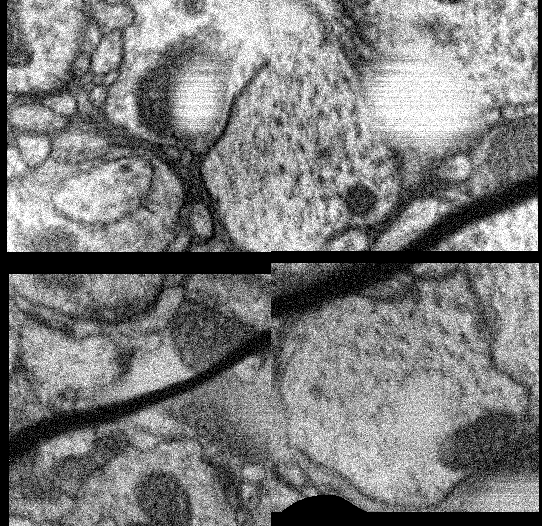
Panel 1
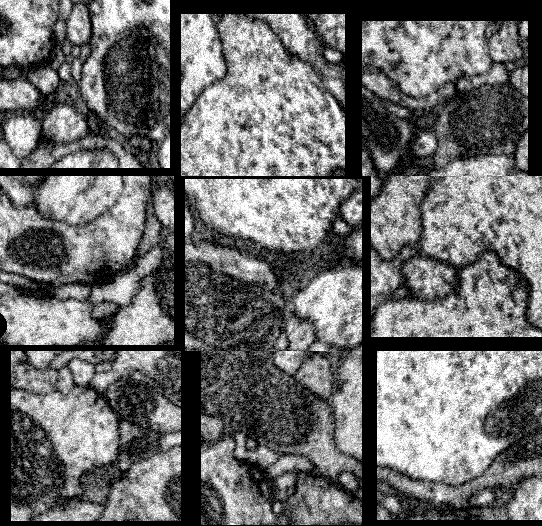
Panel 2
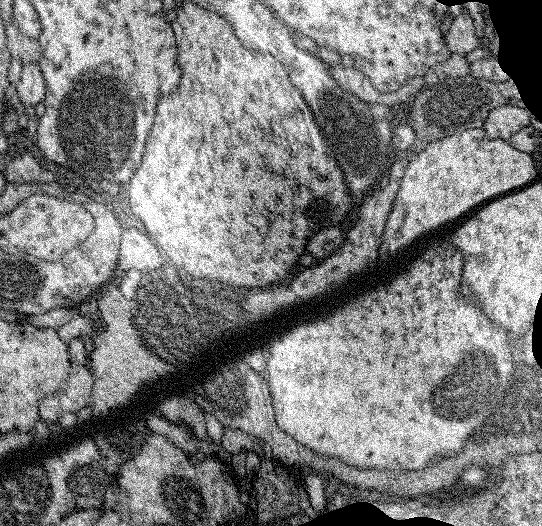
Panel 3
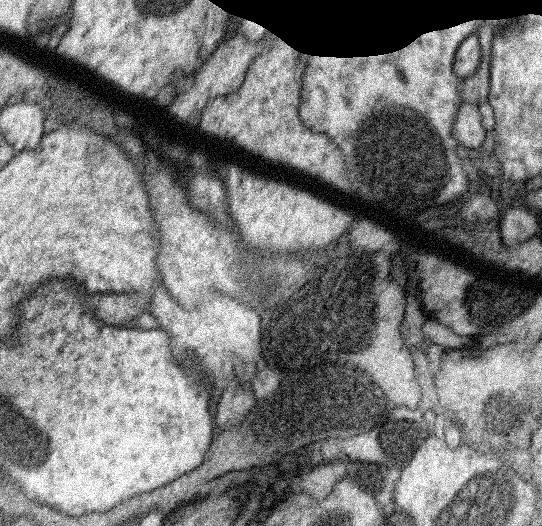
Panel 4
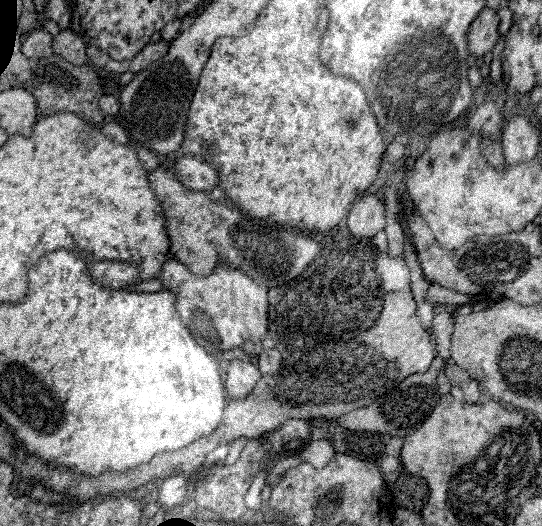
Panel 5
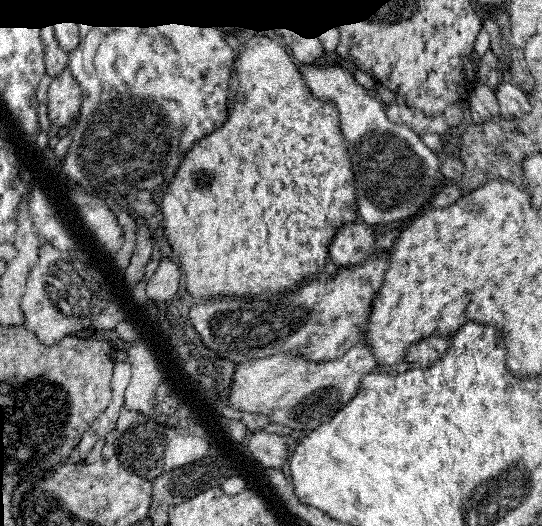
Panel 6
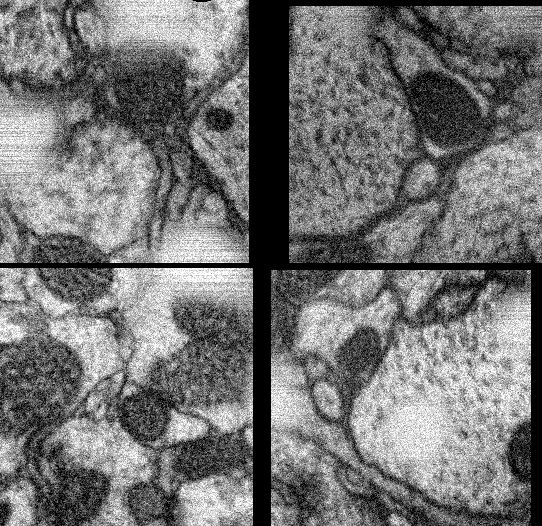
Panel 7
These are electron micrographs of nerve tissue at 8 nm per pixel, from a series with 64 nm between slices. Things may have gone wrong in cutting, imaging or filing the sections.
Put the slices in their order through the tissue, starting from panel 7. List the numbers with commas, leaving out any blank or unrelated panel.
7, 6, 5, 4, 3, 2, 1

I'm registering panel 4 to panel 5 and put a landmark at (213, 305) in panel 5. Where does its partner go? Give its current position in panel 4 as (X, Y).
(204, 342)

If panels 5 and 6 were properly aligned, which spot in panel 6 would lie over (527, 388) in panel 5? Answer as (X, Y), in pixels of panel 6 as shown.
(30, 447)

